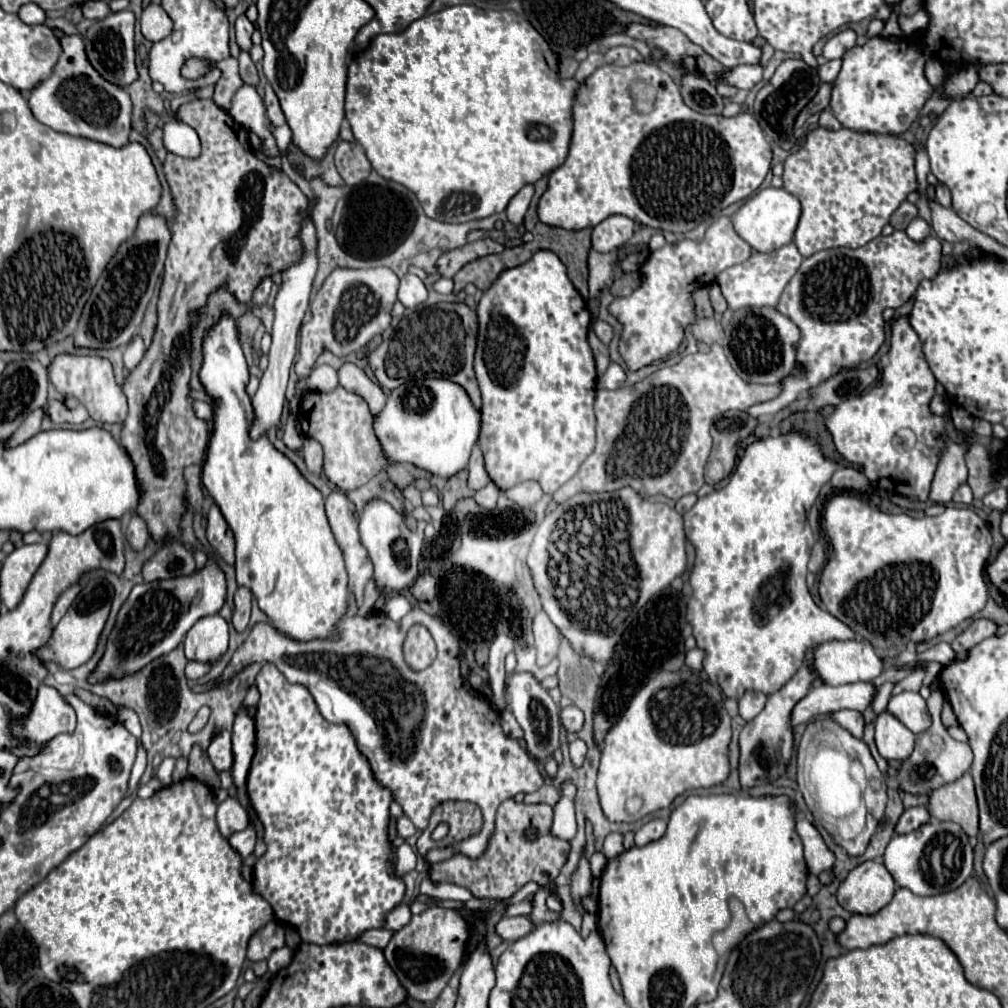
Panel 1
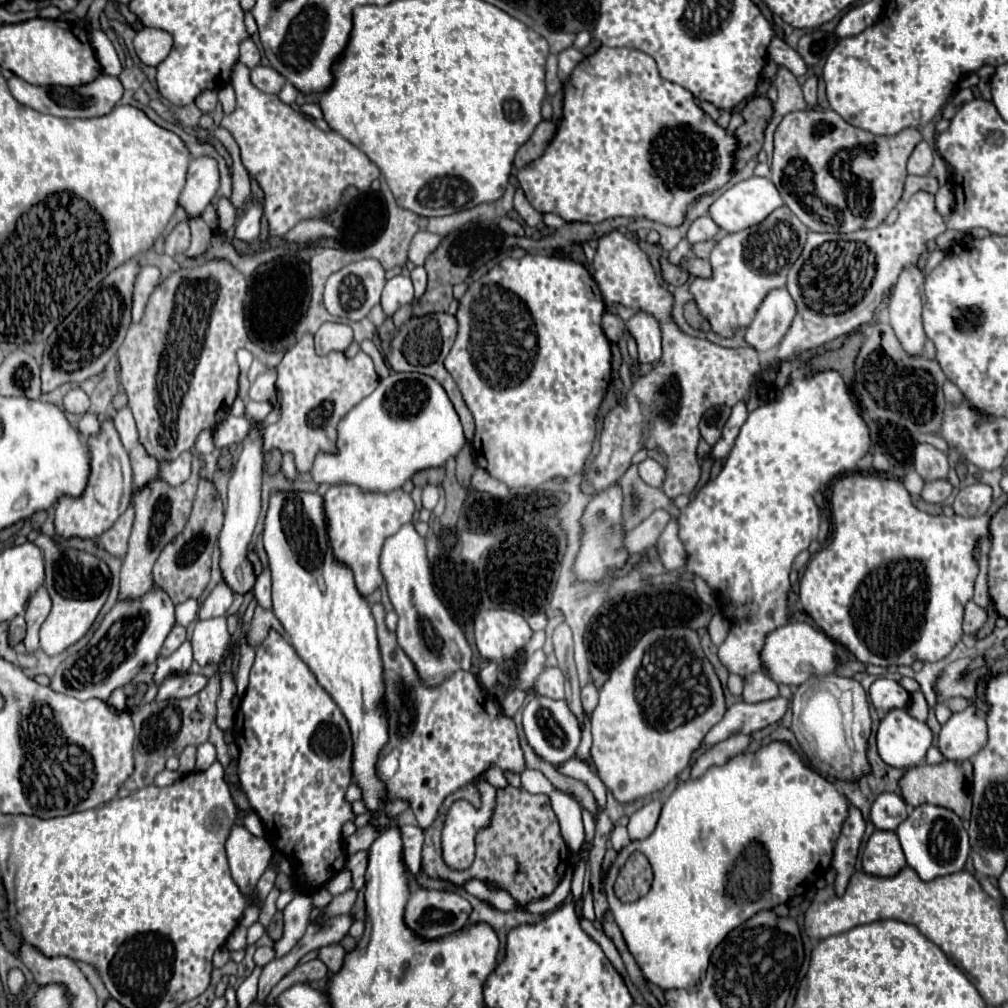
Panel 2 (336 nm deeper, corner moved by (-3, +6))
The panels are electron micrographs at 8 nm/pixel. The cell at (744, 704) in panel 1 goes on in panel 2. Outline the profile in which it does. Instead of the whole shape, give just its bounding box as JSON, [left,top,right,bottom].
[744,671,778,703]

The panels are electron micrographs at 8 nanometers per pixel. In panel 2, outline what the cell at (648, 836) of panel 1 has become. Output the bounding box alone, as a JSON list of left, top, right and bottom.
[628,799,662,839]

